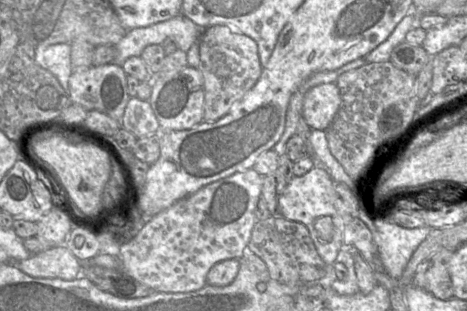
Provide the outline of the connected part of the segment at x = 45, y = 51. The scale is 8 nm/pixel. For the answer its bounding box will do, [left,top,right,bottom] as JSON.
[35,43,74,91]

